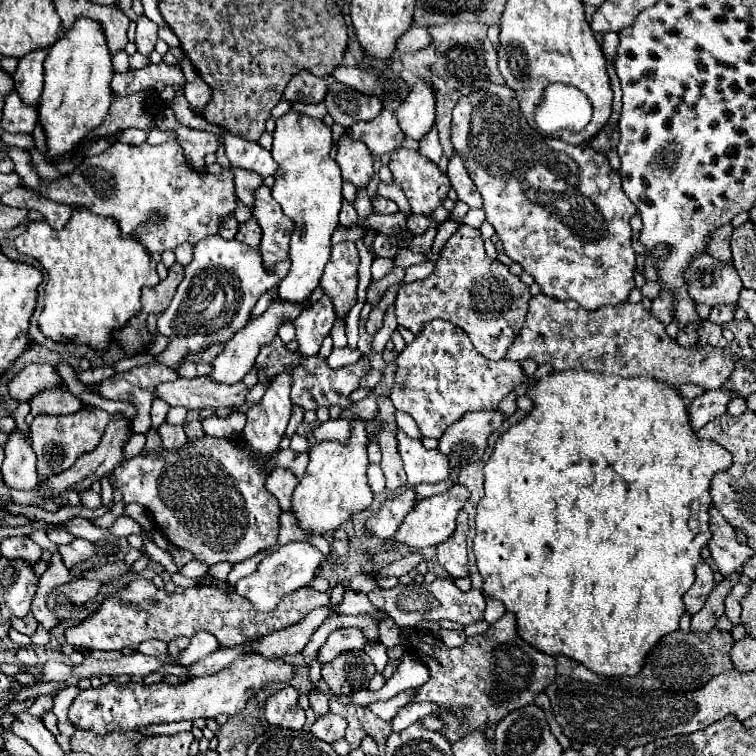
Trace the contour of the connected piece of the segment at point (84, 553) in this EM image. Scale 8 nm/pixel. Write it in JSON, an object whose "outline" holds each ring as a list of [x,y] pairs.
{"outline":[[[74,539],[68,545],[58,545],[58,551],[64,559],[64,565],[68,569],[76,567],[78,563],[92,559],[96,555],[96,543],[88,541],[88,539]]]}

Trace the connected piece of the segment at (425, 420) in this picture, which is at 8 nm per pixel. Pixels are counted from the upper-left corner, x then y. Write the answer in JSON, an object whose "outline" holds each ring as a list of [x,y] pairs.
{"outline":[[[428,321],[418,337],[404,347],[396,359],[394,387],[390,399],[398,411],[408,413],[424,437],[440,439],[446,427],[456,423],[468,411],[496,409],[498,403],[512,393],[516,385],[526,383],[528,377],[516,361],[490,361],[480,355],[470,337],[448,321]]]}

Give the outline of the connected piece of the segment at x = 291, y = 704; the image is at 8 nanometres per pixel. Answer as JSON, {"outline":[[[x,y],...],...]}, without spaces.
{"outline":[[[282,687],[266,699],[264,717],[270,725],[280,725],[288,729],[302,729],[306,723],[306,713],[298,705],[298,687]]]}

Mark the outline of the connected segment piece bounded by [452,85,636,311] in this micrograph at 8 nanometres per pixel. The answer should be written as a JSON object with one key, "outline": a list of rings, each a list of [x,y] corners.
{"outline":[[[490,85],[488,89],[482,89],[482,91],[476,91],[476,93],[470,93],[466,97],[462,97],[458,101],[458,105],[454,107],[454,113],[452,113],[452,145],[456,149],[456,153],[460,153],[460,157],[464,159],[466,163],[466,169],[474,181],[474,185],[478,187],[482,199],[484,199],[484,211],[486,211],[486,221],[496,229],[496,235],[500,237],[502,245],[504,245],[504,253],[520,263],[524,267],[526,273],[530,273],[534,277],[534,281],[542,287],[542,293],[548,295],[548,297],[556,297],[558,301],[576,301],[580,303],[584,309],[598,309],[598,307],[604,307],[604,305],[618,305],[622,301],[628,299],[628,293],[630,289],[634,287],[634,279],[632,279],[632,273],[634,273],[634,267],[636,267],[636,261],[634,261],[634,249],[632,249],[632,229],[630,229],[630,219],[632,215],[636,213],[636,207],[632,205],[632,201],[626,197],[622,185],[620,185],[620,177],[618,173],[610,167],[608,163],[608,157],[604,157],[604,153],[596,153],[590,145],[582,143],[582,145],[572,145],[572,151],[562,151],[562,153],[554,153],[548,145],[546,145],[546,139],[528,125],[522,109],[520,109],[520,101],[516,99],[516,93],[506,87],[506,85]]]}

